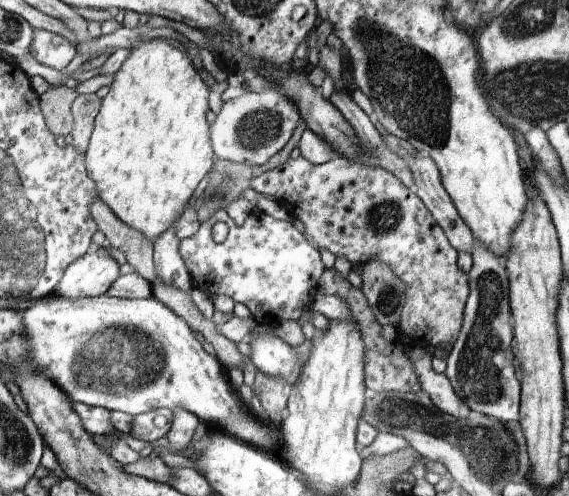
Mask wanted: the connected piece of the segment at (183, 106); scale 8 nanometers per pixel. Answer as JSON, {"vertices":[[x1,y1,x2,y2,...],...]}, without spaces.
{"vertices":[[155,38,141,44,137,44,131,48,127,59,119,68,117,73,114,73,113,81,111,83,109,92,102,98,99,113,94,119,94,128,89,140,89,145,85,151,87,172,89,177,96,183,99,198,103,200,109,209,115,214,125,225,139,230,147,239,152,241,159,239,164,231,173,223,176,223,185,209,189,197,193,195,193,191,197,189,199,181,211,171,213,165,213,150,211,149,212,141,209,141,209,125,205,121,207,111,209,111,209,89,203,83,203,79,199,77,199,73,193,73,193,67,187,59,187,55,183,55,179,49,167,45,167,39]]}

